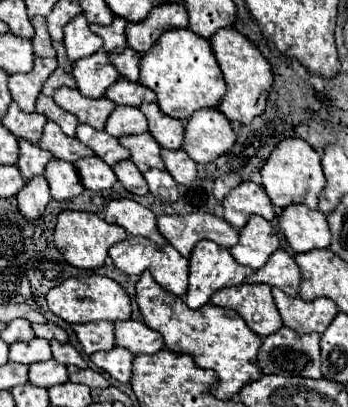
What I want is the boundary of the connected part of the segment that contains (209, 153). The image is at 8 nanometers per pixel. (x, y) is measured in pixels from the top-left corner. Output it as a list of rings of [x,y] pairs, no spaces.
[[[215,107],[201,109],[191,115],[185,127],[183,149],[197,163],[211,163],[227,153],[235,143],[235,133],[229,119]]]

